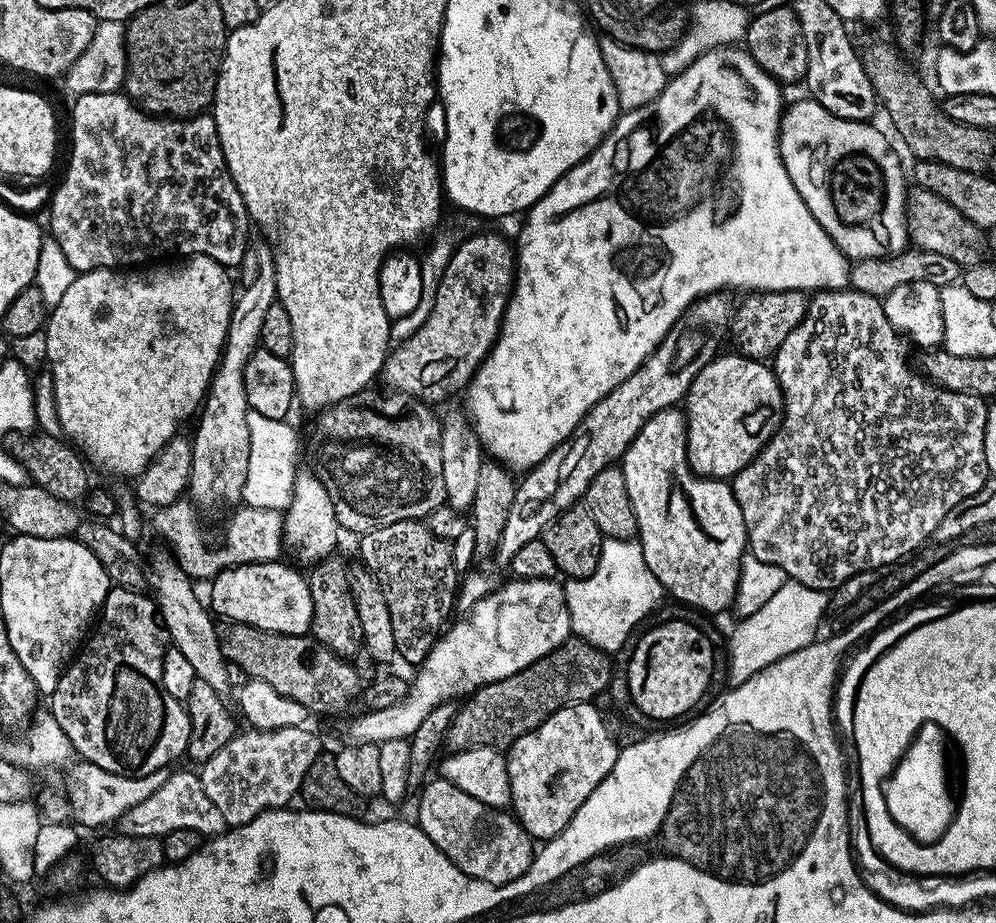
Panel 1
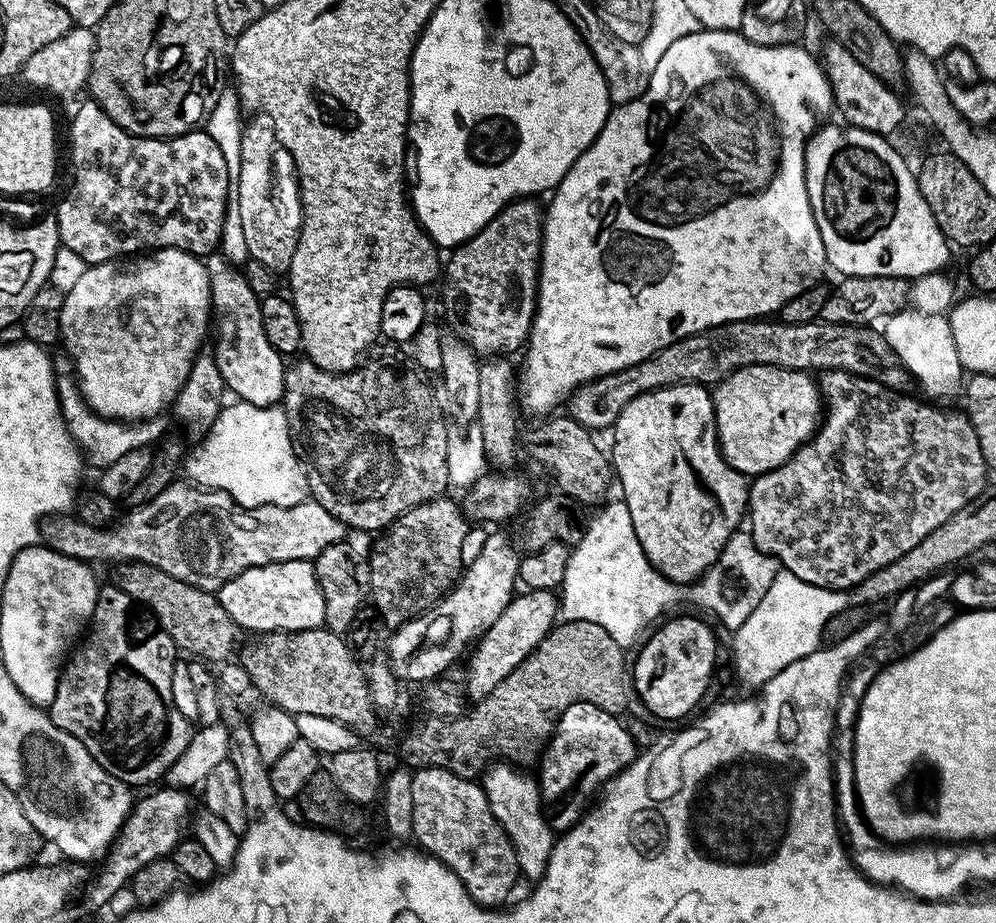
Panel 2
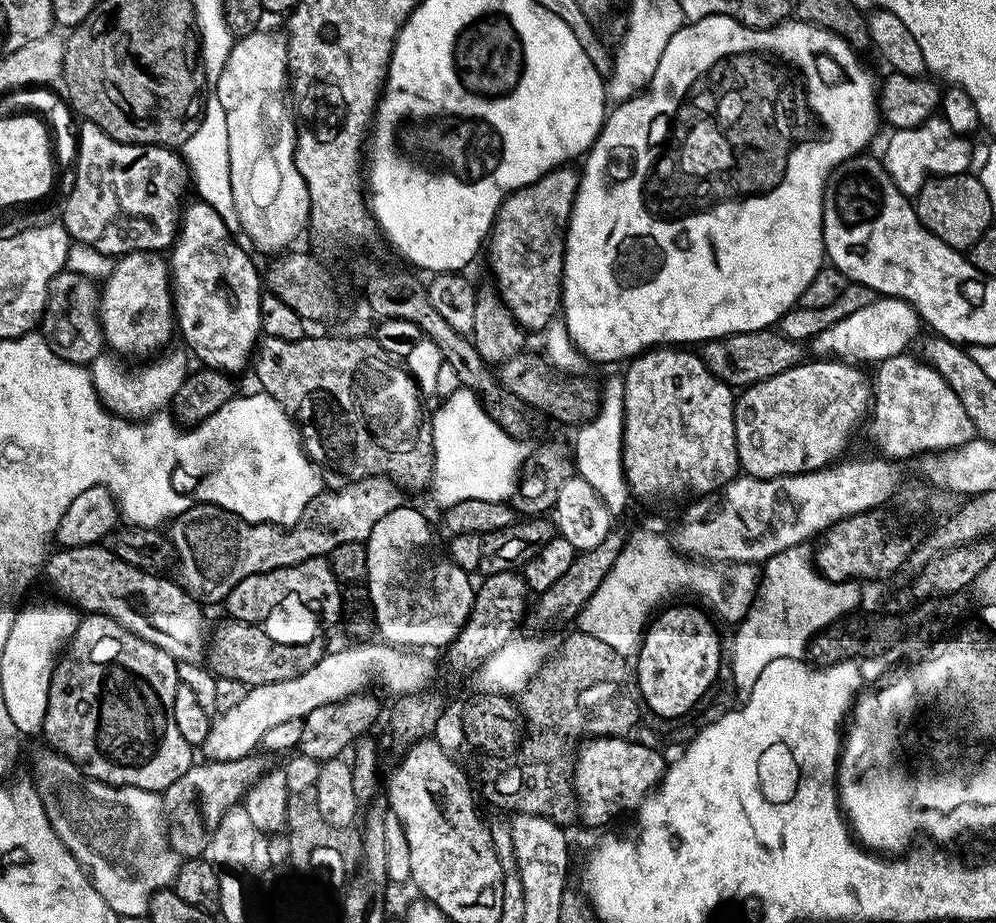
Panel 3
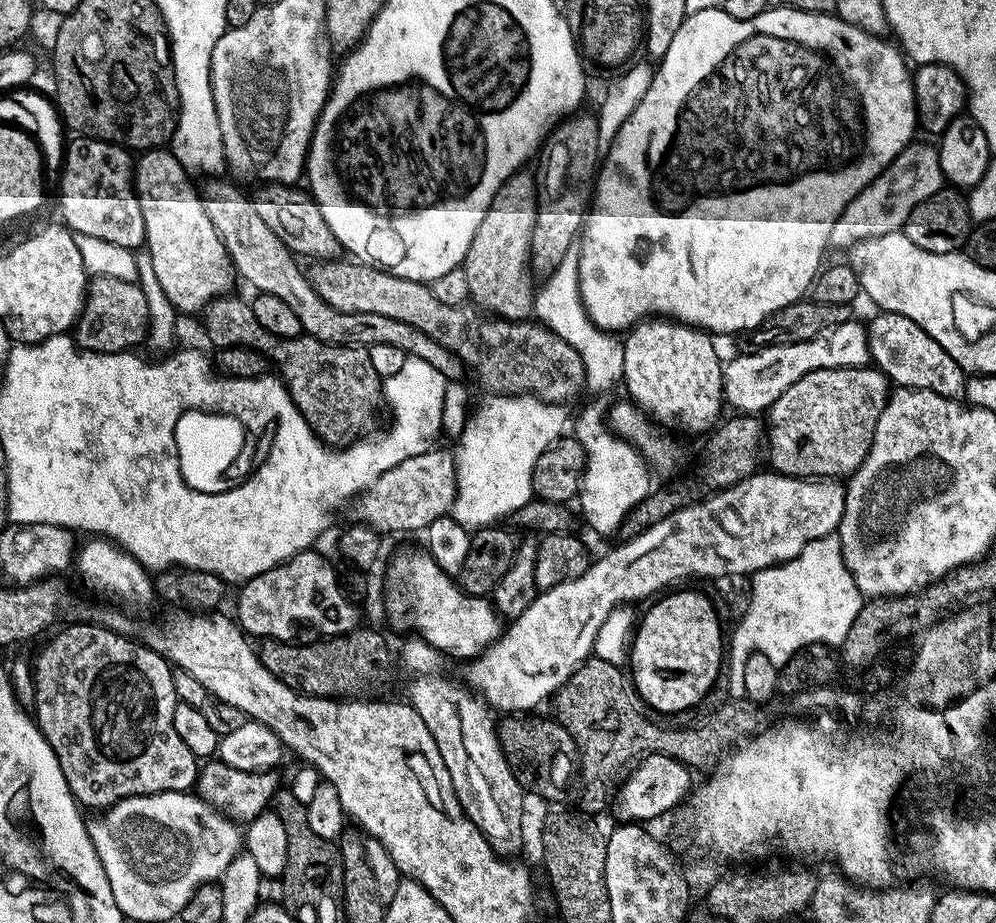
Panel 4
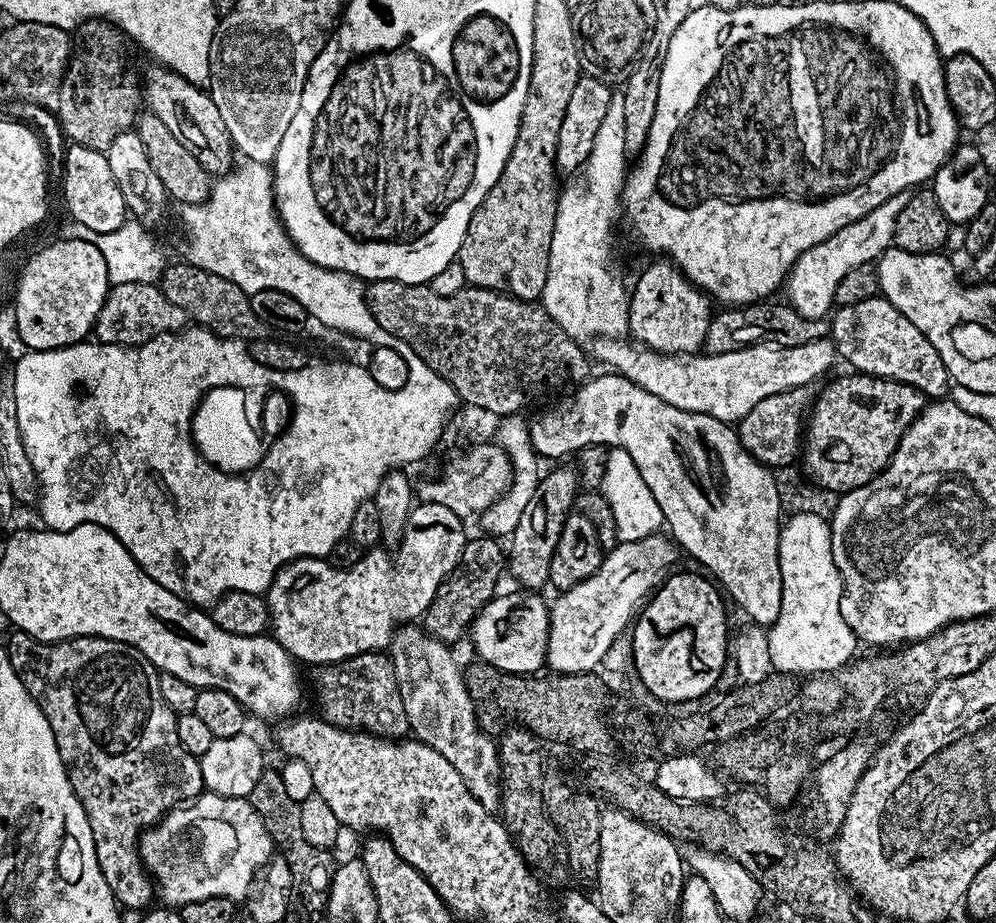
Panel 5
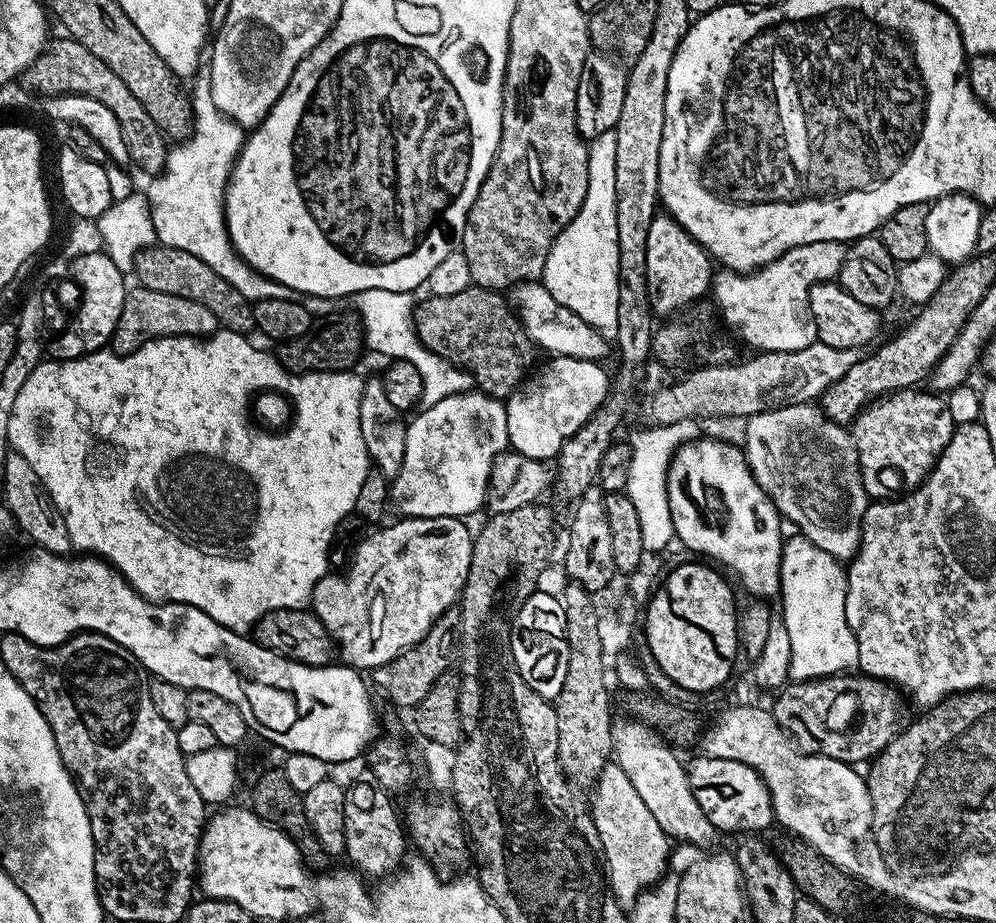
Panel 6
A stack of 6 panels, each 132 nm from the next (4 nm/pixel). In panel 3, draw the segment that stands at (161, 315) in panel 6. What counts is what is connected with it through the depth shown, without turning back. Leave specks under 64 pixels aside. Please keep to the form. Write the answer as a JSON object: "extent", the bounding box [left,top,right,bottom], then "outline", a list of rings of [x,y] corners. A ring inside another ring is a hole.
{"extent":[38,271,105,366],"outline":[[[62,271],[50,278],[44,315],[40,318],[38,331],[44,341],[62,358],[71,364],[89,366],[94,358],[105,351],[104,331],[100,325],[100,293],[97,281],[82,274]]]}

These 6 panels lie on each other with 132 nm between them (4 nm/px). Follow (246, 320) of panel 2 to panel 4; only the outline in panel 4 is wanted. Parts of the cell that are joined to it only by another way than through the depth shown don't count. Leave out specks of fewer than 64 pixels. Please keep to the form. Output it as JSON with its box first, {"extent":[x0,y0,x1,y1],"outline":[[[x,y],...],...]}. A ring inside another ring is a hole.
{"extent":[134,146,238,313],"outline":[[[163,146],[145,151],[140,158],[134,164],[134,187],[140,199],[142,222],[146,226],[144,244],[148,248],[148,260],[152,263],[152,276],[160,283],[159,295],[171,302],[177,313],[203,313],[213,300],[221,299],[233,291],[232,283],[238,280],[236,269],[232,267],[232,260],[218,230],[214,230],[214,222],[210,222],[210,214],[206,214],[201,193],[200,196],[196,193],[188,181],[189,173],[176,160],[175,154]]]}

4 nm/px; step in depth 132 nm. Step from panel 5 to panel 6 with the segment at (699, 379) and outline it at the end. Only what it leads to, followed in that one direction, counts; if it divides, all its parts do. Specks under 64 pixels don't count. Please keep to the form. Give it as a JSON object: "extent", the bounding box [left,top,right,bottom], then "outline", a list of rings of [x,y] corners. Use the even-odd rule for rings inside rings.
{"extent":[510,283,609,362],"outline":[[[543,283],[517,284],[511,289],[510,304],[514,309],[515,319],[537,349],[545,348],[552,356],[573,356],[575,360],[600,362],[605,359],[603,356],[608,352],[609,337],[597,328],[591,328],[586,322],[582,322],[570,310],[566,310],[553,298],[550,290],[544,288]],[[514,307],[516,307],[516,312]]]}

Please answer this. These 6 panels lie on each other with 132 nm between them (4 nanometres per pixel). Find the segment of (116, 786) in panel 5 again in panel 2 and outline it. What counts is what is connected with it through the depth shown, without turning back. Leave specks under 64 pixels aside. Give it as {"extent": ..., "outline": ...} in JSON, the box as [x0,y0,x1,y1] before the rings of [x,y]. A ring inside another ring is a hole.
{"extent":[50,586,194,785],"outline":[[[115,586],[101,587],[90,627],[82,643],[67,657],[63,665],[56,697],[50,705],[54,726],[78,738],[78,742],[82,742],[82,746],[90,750],[98,766],[114,774],[114,778],[118,778],[123,784],[155,785],[155,780],[159,776],[160,779],[167,777],[170,766],[178,762],[182,750],[186,750],[191,742],[194,731],[190,721],[178,714],[174,698],[170,698],[170,678],[177,662],[178,649],[175,642],[151,612],[137,604],[122,589]]]}

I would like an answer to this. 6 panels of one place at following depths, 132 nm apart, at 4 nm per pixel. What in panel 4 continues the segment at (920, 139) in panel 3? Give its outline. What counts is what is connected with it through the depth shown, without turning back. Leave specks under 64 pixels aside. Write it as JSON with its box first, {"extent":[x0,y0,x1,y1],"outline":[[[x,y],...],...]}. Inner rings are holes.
{"extent":[829,142,945,250],"outline":[[[919,142],[909,144],[888,169],[880,172],[872,183],[847,204],[846,210],[839,216],[838,222],[831,230],[829,245],[833,249],[850,250],[866,238],[901,231],[911,210],[926,198],[930,198],[931,194],[940,192],[945,182],[937,149],[933,145],[930,147]]]}

